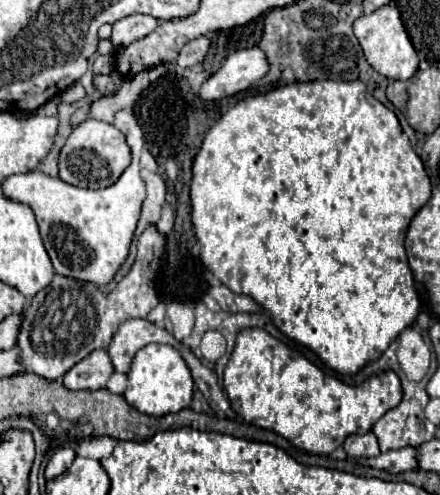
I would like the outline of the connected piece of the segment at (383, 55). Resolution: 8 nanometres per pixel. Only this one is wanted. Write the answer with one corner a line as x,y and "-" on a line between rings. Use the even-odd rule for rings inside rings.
390,3
380,9
376,9
370,15
362,15
354,23
354,35
360,41
360,47
364,49
366,61
384,77
388,79
410,79
418,69
418,55
408,39
408,33
402,25
398,9

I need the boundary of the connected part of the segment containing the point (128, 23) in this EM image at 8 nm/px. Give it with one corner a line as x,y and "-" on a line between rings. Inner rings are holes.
136,13
136,15
128,15
128,17
118,19
114,23
114,31
112,31
114,53
120,47
126,47
126,45
130,45
136,39
146,37
148,33
152,33
156,29
156,25
158,25
158,21
152,15
142,15
142,13

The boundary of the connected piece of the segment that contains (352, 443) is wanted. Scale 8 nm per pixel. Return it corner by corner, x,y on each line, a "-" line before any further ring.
372,431
366,435
350,435
344,441
344,451
356,459
370,459
370,457
376,457
380,453
378,439

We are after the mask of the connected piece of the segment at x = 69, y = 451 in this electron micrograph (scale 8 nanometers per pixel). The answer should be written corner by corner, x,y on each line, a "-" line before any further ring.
62,447
62,449
58,449
58,451
50,457
50,461
48,461
48,465
46,465
46,479
54,479
54,477
62,475
62,473
72,465
74,457
76,457
76,451
74,451
72,447

